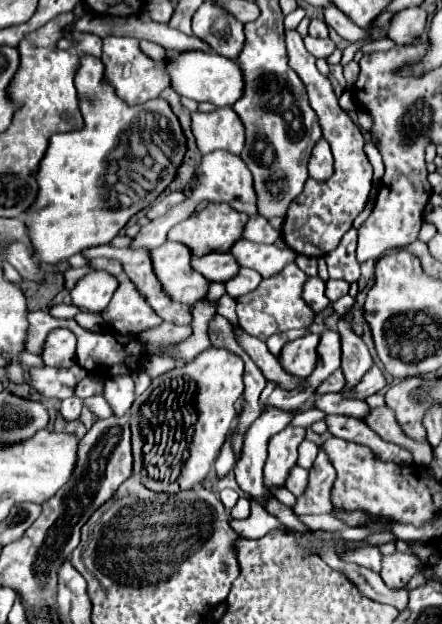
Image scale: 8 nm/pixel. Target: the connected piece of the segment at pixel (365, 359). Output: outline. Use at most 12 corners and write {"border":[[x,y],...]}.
{"border":[[346,318],[338,320],[344,390],[372,366],[364,340]]}

